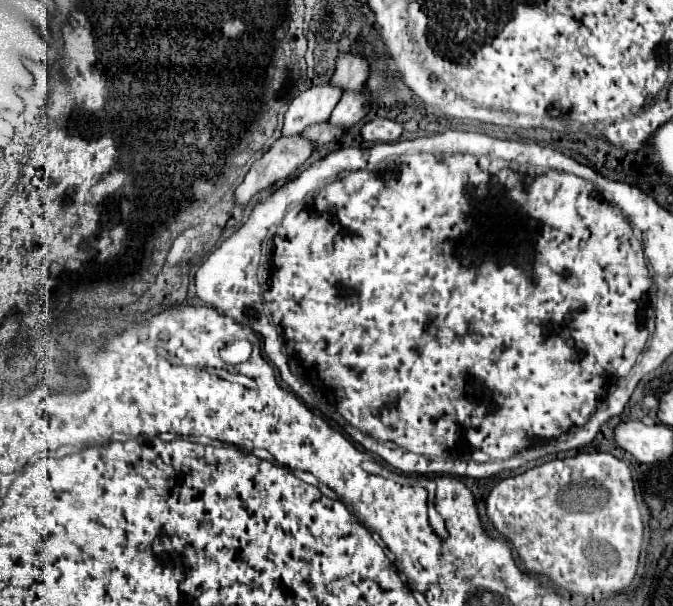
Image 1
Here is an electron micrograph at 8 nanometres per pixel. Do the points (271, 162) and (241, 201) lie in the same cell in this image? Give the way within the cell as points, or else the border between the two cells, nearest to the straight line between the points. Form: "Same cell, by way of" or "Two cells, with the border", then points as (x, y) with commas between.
Same cell, by way of (259, 185)

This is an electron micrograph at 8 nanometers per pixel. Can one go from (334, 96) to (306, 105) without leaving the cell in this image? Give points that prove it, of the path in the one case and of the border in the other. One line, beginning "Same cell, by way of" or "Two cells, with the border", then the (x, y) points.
Same cell, by way of (320, 103)

